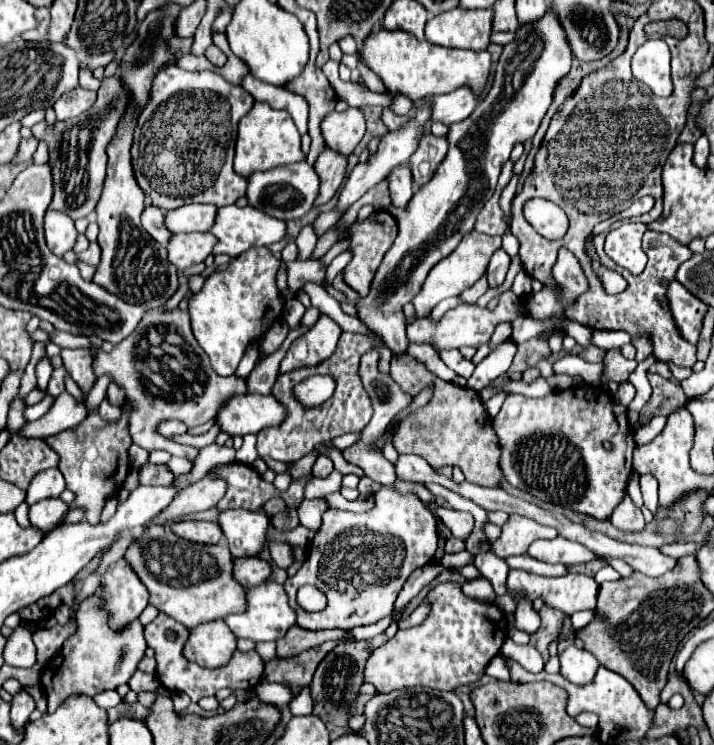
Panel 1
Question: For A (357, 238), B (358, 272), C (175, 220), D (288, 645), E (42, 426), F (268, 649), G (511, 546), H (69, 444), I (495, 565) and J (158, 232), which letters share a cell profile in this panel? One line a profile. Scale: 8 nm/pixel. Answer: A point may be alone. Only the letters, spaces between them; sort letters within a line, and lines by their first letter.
A B
C
D
E
F
G
H
I
J

